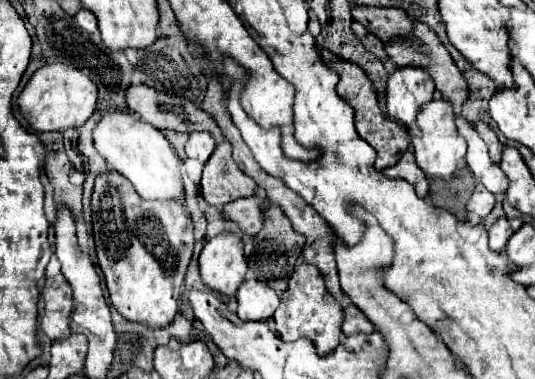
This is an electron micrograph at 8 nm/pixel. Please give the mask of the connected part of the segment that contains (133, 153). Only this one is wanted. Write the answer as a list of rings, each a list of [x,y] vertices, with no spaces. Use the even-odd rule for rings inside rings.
[[[121,112],[101,118],[93,130],[97,152],[113,172],[123,174],[143,200],[175,200],[185,206],[185,186],[181,180],[181,158],[165,138],[165,132]]]

